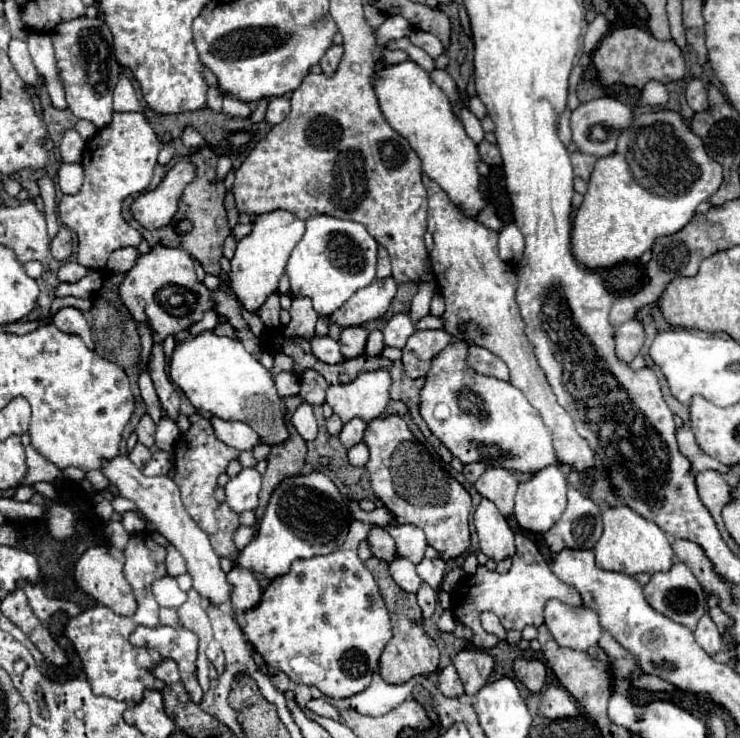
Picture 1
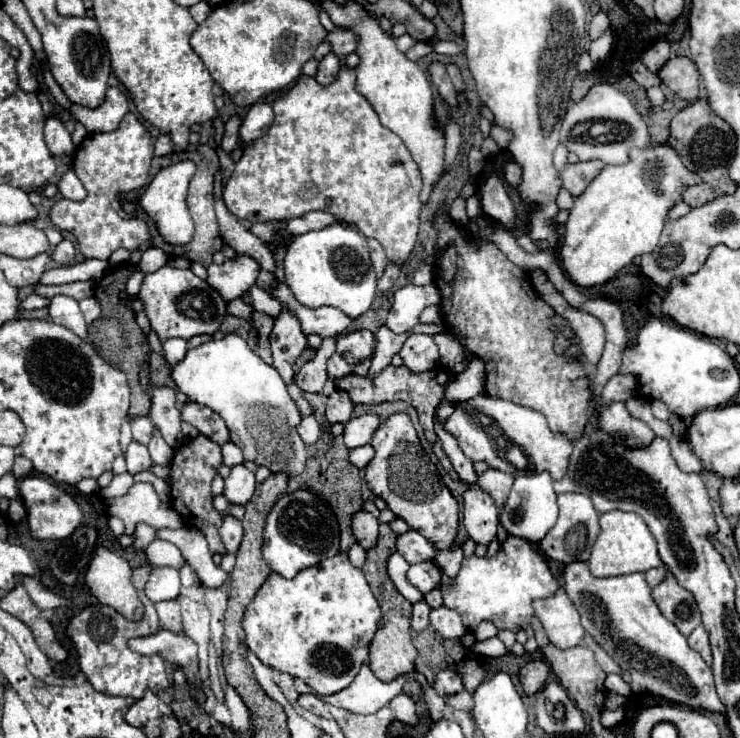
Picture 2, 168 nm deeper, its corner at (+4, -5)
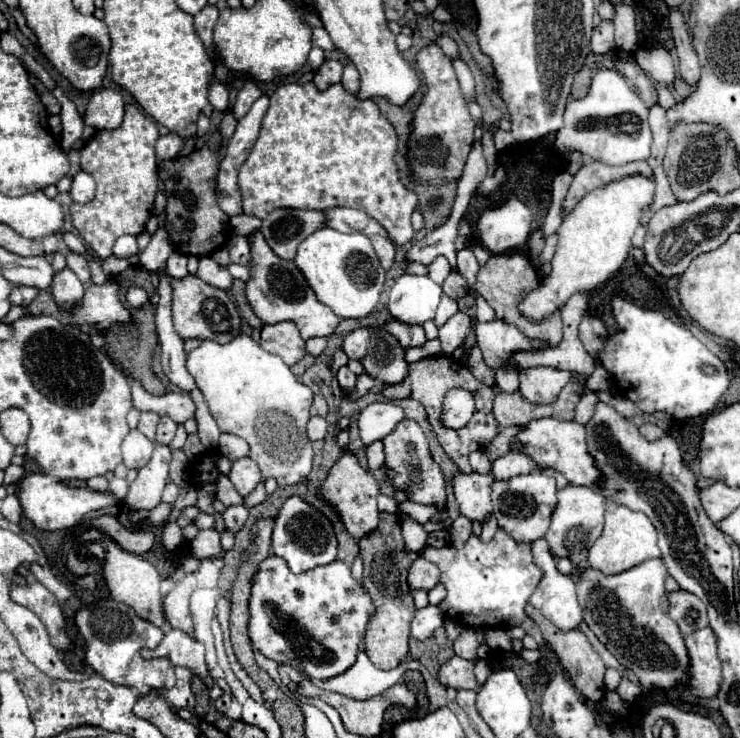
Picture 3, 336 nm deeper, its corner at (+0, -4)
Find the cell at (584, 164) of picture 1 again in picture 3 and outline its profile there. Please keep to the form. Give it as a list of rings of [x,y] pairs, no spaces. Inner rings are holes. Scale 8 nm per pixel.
[[[589,161],[585,163],[571,181],[567,199],[565,199],[565,215],[593,189],[603,187],[615,179],[633,175],[633,173],[643,173],[643,175],[651,175],[651,167],[647,165],[647,161],[637,161],[637,163],[627,163],[621,167],[615,165],[607,165],[601,161]]]

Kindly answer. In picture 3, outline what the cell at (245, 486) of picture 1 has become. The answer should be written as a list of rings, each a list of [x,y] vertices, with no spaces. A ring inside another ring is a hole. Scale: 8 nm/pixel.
[[[245,457],[245,459],[239,459],[239,461],[233,463],[229,479],[235,485],[235,489],[245,497],[261,481],[261,471],[259,471],[259,467],[257,467],[257,463],[253,459]]]

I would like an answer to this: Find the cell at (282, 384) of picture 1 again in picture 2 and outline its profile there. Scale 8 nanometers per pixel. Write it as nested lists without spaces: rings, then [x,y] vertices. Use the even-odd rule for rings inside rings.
[[[283,310],[275,318],[269,344],[273,352],[273,366],[279,370],[285,382],[291,382],[293,364],[301,356],[301,352],[307,348],[307,336],[301,332],[299,320],[291,312]]]

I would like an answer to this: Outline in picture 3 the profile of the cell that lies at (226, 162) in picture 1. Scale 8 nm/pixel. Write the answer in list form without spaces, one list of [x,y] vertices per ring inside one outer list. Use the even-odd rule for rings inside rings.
[[[247,81],[243,85],[243,89],[239,91],[237,101],[233,105],[233,117],[235,119],[243,119],[247,115],[247,111],[251,109],[251,105],[255,103],[255,99],[259,99],[259,97],[261,97],[261,91],[259,91],[257,83],[255,81]]]

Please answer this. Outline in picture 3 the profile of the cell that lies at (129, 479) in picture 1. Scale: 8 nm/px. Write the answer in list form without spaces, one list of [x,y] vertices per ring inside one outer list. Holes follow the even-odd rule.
[[[113,477],[109,481],[109,493],[113,493],[117,499],[123,499],[127,495],[127,481]]]

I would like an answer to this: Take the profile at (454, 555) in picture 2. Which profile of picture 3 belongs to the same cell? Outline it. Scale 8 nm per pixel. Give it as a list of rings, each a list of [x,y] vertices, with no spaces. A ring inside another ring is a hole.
[[[459,515],[459,517],[453,521],[449,533],[451,533],[451,545],[455,545],[457,549],[461,549],[461,547],[467,543],[467,539],[471,537],[471,521],[469,521],[467,517]]]

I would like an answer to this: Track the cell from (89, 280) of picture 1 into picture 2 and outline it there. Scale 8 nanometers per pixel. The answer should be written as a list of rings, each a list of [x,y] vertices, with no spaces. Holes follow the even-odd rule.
[[[31,294],[23,300],[19,300],[19,310],[35,310],[35,308],[45,308],[49,304],[47,298],[39,298],[37,294]]]

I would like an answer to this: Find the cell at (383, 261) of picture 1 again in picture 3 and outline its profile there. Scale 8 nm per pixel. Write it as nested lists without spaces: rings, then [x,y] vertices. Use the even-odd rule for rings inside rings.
[[[373,235],[371,243],[375,247],[375,253],[379,257],[381,267],[387,271],[393,265],[393,259],[395,259],[395,245],[387,237],[381,237],[381,235]]]

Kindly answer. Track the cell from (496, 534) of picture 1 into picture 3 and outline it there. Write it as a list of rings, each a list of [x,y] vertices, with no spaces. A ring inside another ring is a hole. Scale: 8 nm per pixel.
[[[479,473],[455,475],[453,489],[455,489],[455,499],[461,507],[461,515],[465,515],[469,521],[485,523],[493,513],[491,485],[493,485],[491,475],[479,475]]]

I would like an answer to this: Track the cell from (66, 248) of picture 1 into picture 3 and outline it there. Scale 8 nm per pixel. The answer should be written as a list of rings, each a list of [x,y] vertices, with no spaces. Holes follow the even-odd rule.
[[[67,253],[65,259],[67,259],[67,267],[69,267],[83,283],[89,283],[89,281],[91,281],[91,273],[89,273],[87,261],[85,261],[81,255],[77,255],[77,253]]]

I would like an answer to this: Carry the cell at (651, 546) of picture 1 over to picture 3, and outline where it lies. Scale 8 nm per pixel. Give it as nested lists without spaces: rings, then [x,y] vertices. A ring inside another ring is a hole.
[[[615,505],[609,507],[605,513],[605,529],[603,535],[595,541],[595,545],[589,551],[589,565],[593,569],[599,569],[605,575],[623,573],[647,559],[661,557],[661,551],[657,547],[657,531],[649,517],[639,511],[631,511],[629,507]]]

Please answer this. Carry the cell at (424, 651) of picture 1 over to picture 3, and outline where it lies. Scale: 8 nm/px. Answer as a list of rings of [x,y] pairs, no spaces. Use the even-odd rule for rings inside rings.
[[[381,513],[377,531],[365,535],[359,541],[359,555],[365,565],[363,585],[371,595],[373,603],[377,605],[377,613],[367,625],[365,651],[375,667],[389,671],[395,669],[401,663],[401,659],[405,659],[409,653],[409,627],[415,615],[415,605],[411,589],[407,585],[407,571],[419,555],[405,551],[399,517],[395,513]]]

